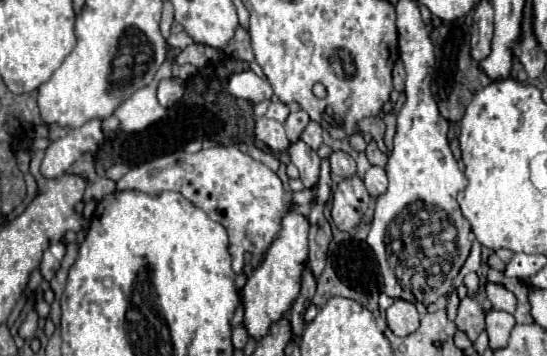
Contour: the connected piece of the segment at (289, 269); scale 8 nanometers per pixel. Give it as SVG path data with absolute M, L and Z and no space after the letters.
M289 211L283 217L283 227L271 247L267 249L265 261L253 271L247 285L241 289L241 301L245 307L245 327L251 337L261 339L269 325L283 317L283 313L289 311L293 299L299 295L299 277L303 273L303 263L307 259L307 233L309 233L309 221L307 217Z

